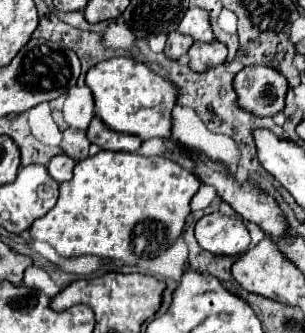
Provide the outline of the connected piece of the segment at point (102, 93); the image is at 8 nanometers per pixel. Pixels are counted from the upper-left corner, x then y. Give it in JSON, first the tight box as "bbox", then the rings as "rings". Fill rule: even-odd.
{"bbox":[86,56,176,140],"rings":[[[118,56],[92,66],[86,74],[86,86],[94,94],[94,110],[108,128],[116,132],[136,134],[142,140],[170,136],[170,112],[176,104],[176,86],[162,76],[154,74],[146,64]]]}

